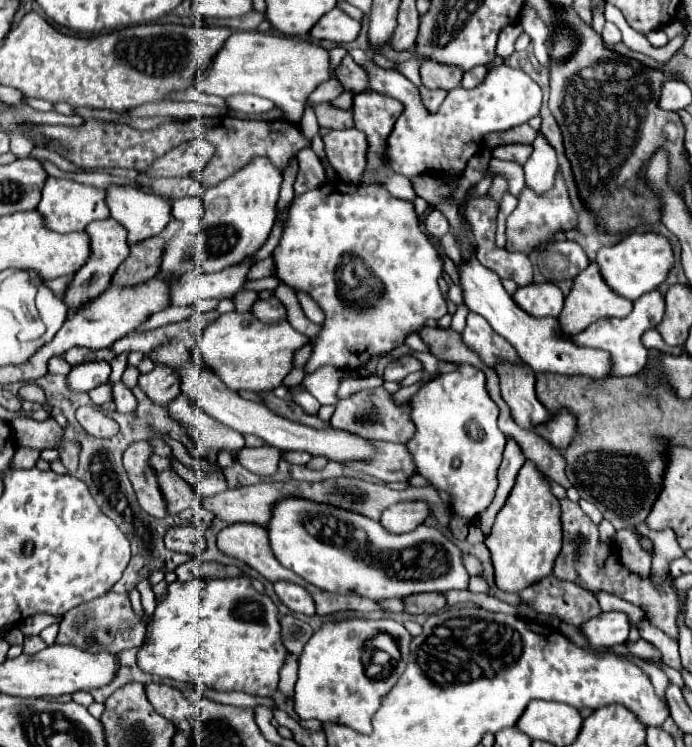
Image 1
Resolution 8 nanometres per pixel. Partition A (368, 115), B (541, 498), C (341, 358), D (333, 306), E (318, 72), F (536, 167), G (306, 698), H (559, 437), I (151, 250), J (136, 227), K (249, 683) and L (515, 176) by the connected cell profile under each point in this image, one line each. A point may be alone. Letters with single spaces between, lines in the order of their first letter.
A
B
C D
E
F
G
H
I
J
K
L

